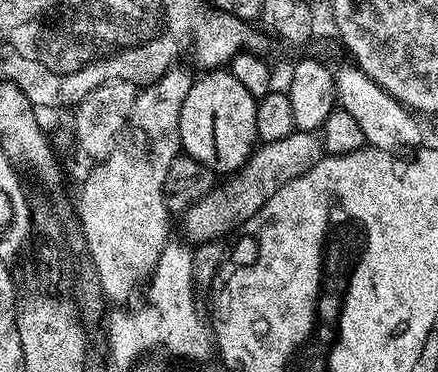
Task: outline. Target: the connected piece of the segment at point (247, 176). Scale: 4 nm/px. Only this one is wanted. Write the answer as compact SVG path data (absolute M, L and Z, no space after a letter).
M296 130L291 133L291 137L283 137L283 141L261 143L244 167L230 178L233 179L230 183L215 186L205 197L195 201L183 212L184 238L193 245L212 243L220 240L220 235L227 234L229 230L232 232L240 228L279 188L287 185L287 181L307 173L307 169L311 169L311 165L315 165L322 155L322 140L312 131Z

